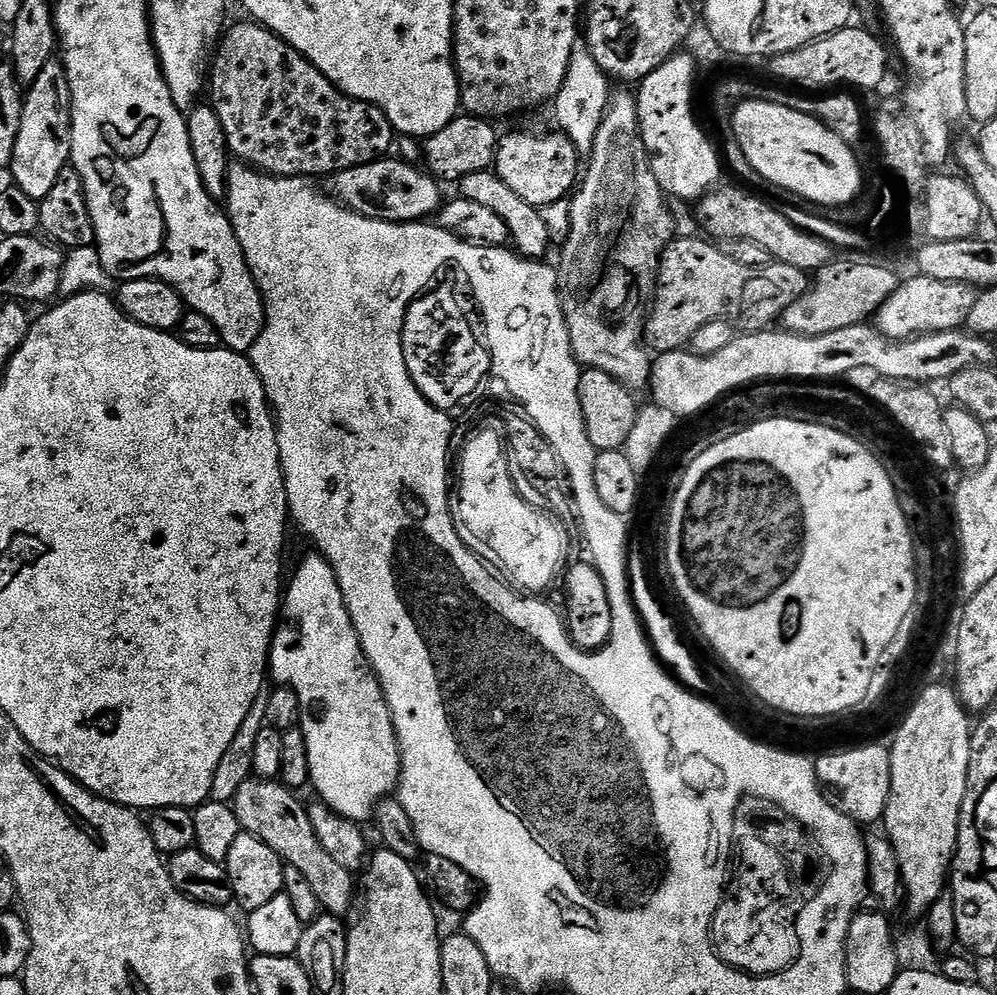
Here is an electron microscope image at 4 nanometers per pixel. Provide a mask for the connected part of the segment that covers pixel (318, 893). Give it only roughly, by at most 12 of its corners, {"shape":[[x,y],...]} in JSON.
{"shape":[[249,778],[243,831],[299,870],[327,915],[347,917],[357,881],[326,854],[305,801]]}

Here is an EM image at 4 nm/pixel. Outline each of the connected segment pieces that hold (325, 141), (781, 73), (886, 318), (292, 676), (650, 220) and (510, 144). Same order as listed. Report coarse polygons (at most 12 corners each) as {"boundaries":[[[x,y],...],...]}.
{"boundaries":[[[262,24],[223,33],[210,105],[269,176],[385,159],[394,129]],[[843,28],[771,57],[777,81],[804,90],[876,88],[879,38]],[[919,274],[874,315],[887,340],[963,329],[977,289]],[[332,567],[286,584],[270,676],[302,709],[311,787],[357,822],[400,743]],[[613,91],[555,270],[576,361],[647,389],[640,299],[674,239]],[[559,130],[499,137],[494,170],[539,209],[577,187],[581,157]]]}

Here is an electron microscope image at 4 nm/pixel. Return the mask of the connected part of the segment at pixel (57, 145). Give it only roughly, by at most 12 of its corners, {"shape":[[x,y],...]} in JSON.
{"shape":[[72,83],[27,85],[11,183],[39,202],[71,159]]}

